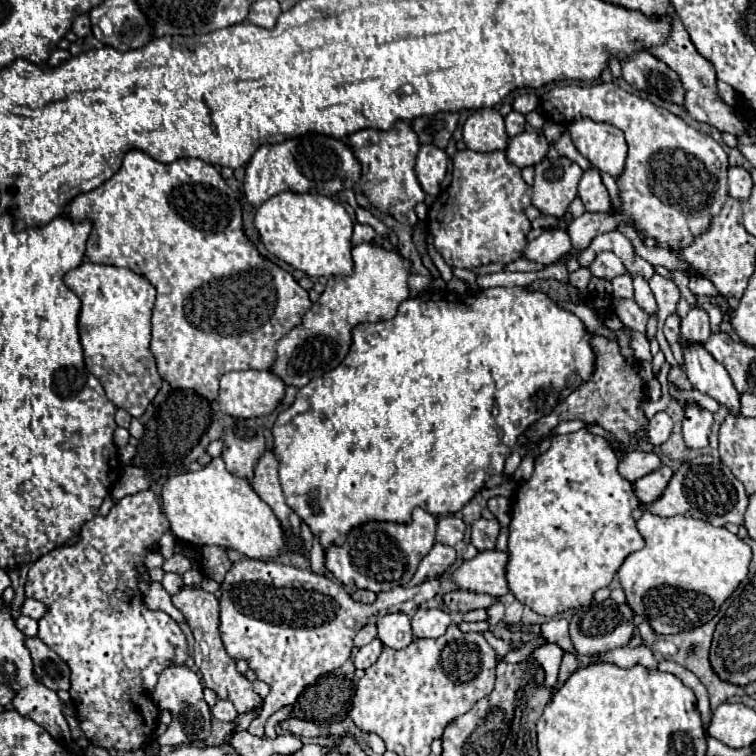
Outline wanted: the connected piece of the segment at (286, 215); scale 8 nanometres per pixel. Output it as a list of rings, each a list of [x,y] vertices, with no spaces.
[[[282,191],[256,209],[254,227],[260,233],[264,247],[274,257],[286,261],[310,277],[350,275],[352,271],[354,263],[350,255],[350,237],[354,223],[346,209],[326,195]]]

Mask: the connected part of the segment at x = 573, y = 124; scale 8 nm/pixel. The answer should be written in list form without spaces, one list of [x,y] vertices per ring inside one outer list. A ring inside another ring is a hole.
[[[576,119],[568,123],[568,135],[574,147],[598,169],[612,177],[622,173],[626,163],[626,139],[622,131],[608,123],[594,123],[592,119]]]

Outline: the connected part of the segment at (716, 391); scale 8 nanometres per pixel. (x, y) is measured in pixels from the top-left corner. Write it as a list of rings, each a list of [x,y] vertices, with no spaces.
[[[682,343],[684,369],[686,375],[698,391],[710,395],[718,403],[726,405],[730,413],[738,411],[738,391],[728,375],[728,371],[698,343]]]

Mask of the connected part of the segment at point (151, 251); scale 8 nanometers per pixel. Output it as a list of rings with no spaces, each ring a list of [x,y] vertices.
[[[132,149],[132,151],[128,151],[124,155],[122,167],[118,169],[118,173],[114,173],[108,181],[104,181],[94,191],[76,195],[66,205],[66,215],[74,223],[80,223],[82,219],[90,219],[92,221],[92,231],[90,231],[90,237],[88,237],[88,243],[86,243],[86,257],[92,263],[128,267],[134,273],[146,277],[156,287],[156,303],[154,303],[154,309],[152,309],[152,341],[150,341],[150,351],[154,353],[160,377],[164,381],[168,381],[170,387],[174,387],[174,389],[190,389],[190,391],[196,391],[198,395],[206,397],[208,401],[214,401],[218,397],[218,381],[220,381],[220,377],[224,373],[236,371],[236,369],[258,369],[258,371],[266,371],[274,363],[274,347],[276,347],[278,339],[282,339],[290,329],[294,329],[302,321],[304,313],[312,305],[310,297],[308,297],[308,291],[302,289],[288,271],[284,271],[276,263],[264,259],[256,251],[256,247],[248,241],[248,237],[242,231],[242,207],[238,203],[236,193],[228,187],[228,183],[222,179],[222,175],[218,173],[216,167],[212,167],[212,165],[200,161],[200,159],[178,159],[174,163],[170,163],[170,165],[164,165],[164,163],[154,161],[144,151]]]

